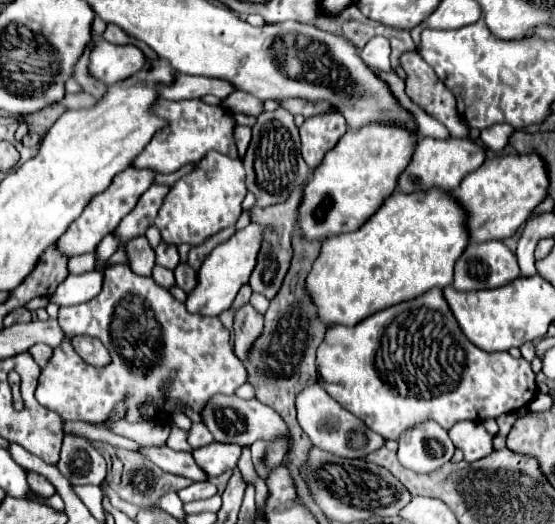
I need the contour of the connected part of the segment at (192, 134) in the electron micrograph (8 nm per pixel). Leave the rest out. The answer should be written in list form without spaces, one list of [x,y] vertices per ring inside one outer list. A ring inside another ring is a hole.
[[[157,99],[153,105],[155,113],[167,121],[167,125],[153,135],[149,145],[135,157],[131,163],[135,169],[149,169],[155,173],[175,173],[187,163],[199,161],[207,151],[219,151],[231,157],[237,157],[237,147],[233,141],[233,115],[223,111],[219,105],[207,105],[201,99],[183,99],[167,101]]]

